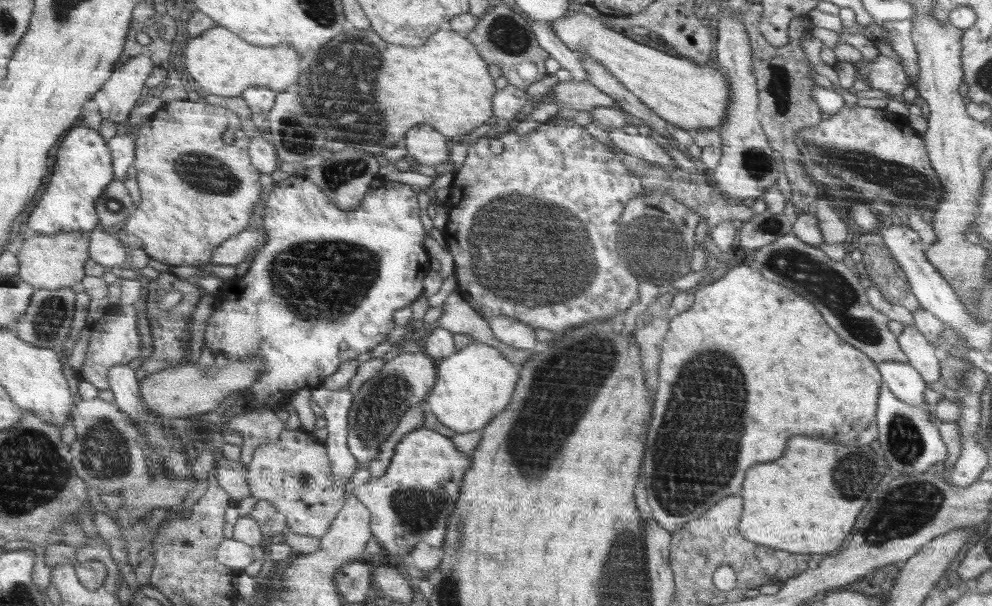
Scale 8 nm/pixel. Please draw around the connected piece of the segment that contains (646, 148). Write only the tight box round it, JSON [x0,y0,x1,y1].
[608,128,679,170]

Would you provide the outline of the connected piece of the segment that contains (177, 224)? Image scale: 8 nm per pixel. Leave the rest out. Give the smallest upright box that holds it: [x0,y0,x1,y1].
[127,98,262,266]

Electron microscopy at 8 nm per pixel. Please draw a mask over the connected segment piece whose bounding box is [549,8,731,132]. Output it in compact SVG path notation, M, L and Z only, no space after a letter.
M579 8L549 24L572 52L600 61L626 89L666 122L690 132L700 128L714 129L724 123L731 100L730 82L727 72L721 70L716 61L700 65L686 57L658 52L618 34L618 29L608 27L606 15L592 17Z

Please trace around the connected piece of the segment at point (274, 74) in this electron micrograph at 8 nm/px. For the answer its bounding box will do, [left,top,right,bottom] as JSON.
[184,24,300,98]

